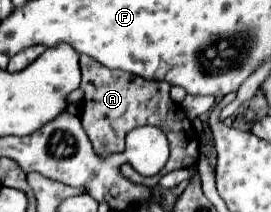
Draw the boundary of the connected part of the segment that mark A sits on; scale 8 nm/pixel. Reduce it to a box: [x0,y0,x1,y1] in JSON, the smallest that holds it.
[79,55,199,187]

